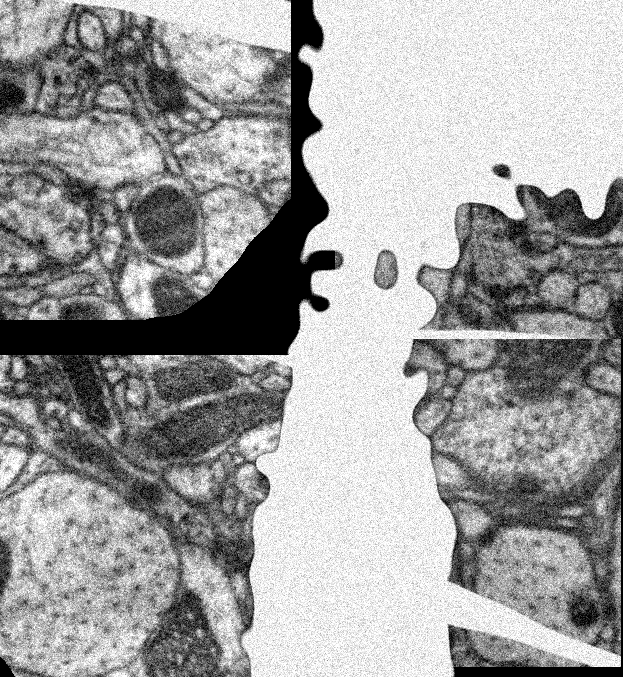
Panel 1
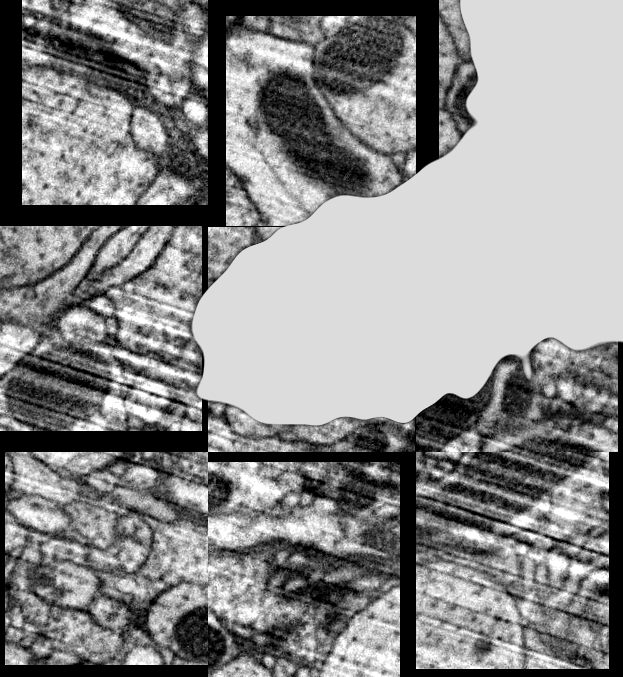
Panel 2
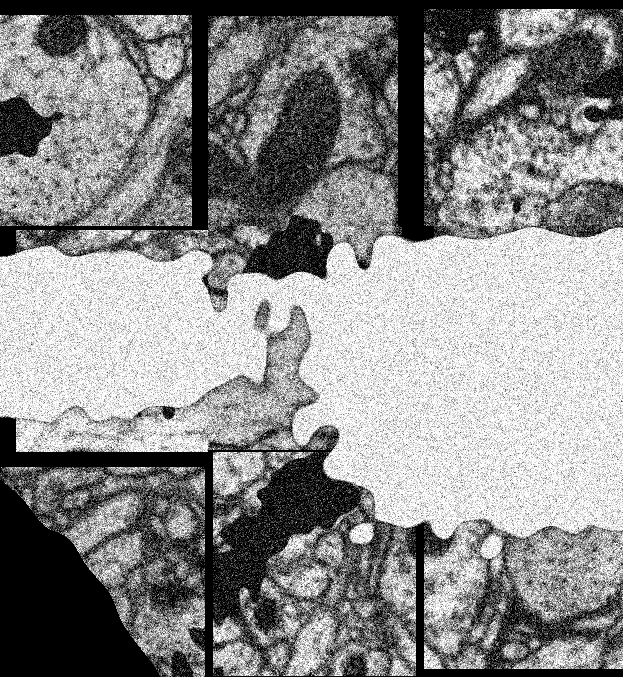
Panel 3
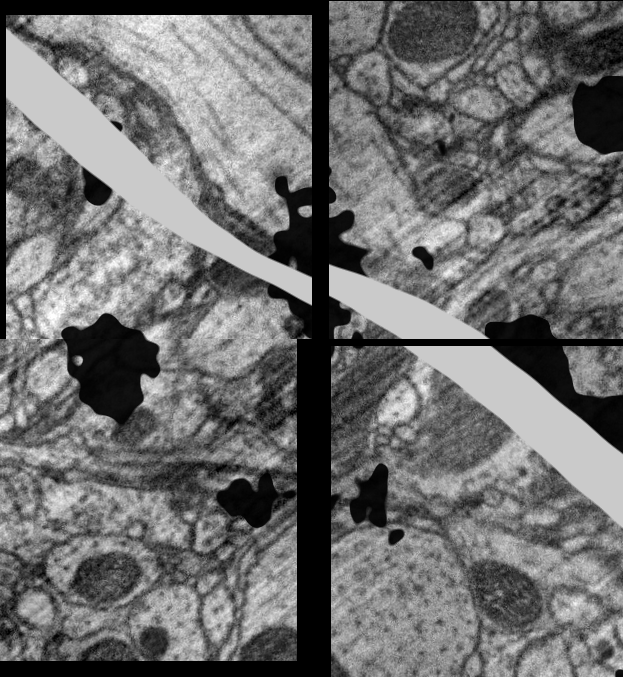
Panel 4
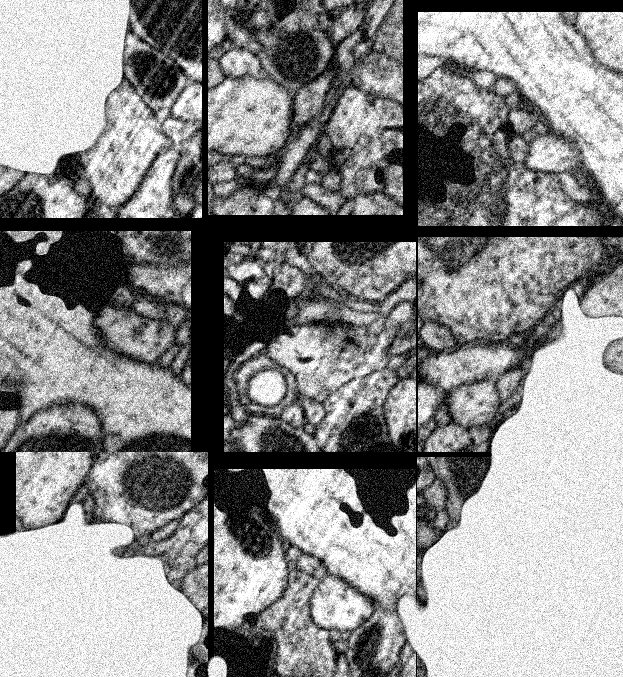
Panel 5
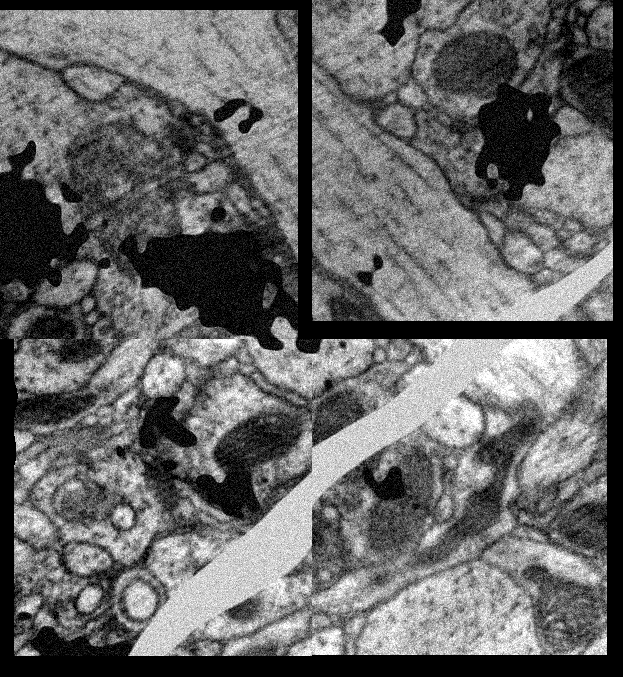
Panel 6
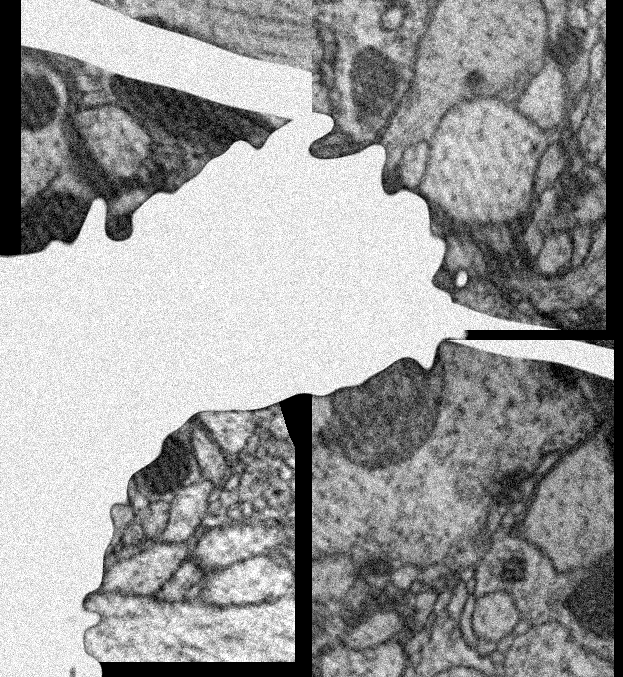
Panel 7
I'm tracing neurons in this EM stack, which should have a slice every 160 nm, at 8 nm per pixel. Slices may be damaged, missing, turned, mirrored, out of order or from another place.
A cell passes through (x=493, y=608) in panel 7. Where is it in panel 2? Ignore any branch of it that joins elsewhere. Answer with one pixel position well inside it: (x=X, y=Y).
(x=151, y=400)

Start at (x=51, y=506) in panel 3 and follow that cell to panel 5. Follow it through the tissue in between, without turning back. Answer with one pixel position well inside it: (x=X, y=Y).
(x=145, y=340)

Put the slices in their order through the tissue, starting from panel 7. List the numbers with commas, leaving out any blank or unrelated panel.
7, 3, 5, 6, 1, 4, 2

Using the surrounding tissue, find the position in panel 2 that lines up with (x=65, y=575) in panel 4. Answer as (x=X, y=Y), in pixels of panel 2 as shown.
(x=167, y=621)

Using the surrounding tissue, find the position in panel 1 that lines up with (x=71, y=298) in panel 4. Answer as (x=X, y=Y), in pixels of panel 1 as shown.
(x=490, y=409)

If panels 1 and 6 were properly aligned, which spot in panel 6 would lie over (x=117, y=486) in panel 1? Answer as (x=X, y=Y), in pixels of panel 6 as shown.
(x=415, y=575)

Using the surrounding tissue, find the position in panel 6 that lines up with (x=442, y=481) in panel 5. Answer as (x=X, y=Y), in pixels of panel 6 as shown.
(x=335, y=525)

